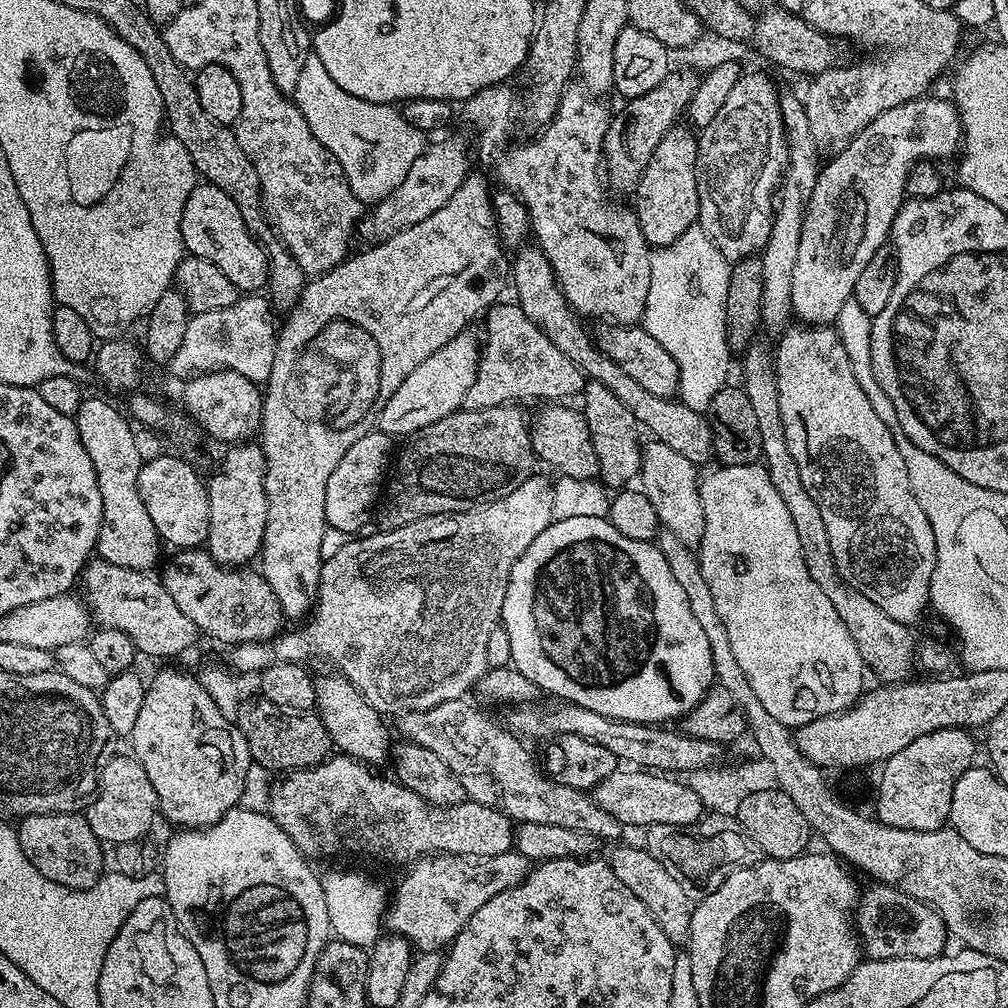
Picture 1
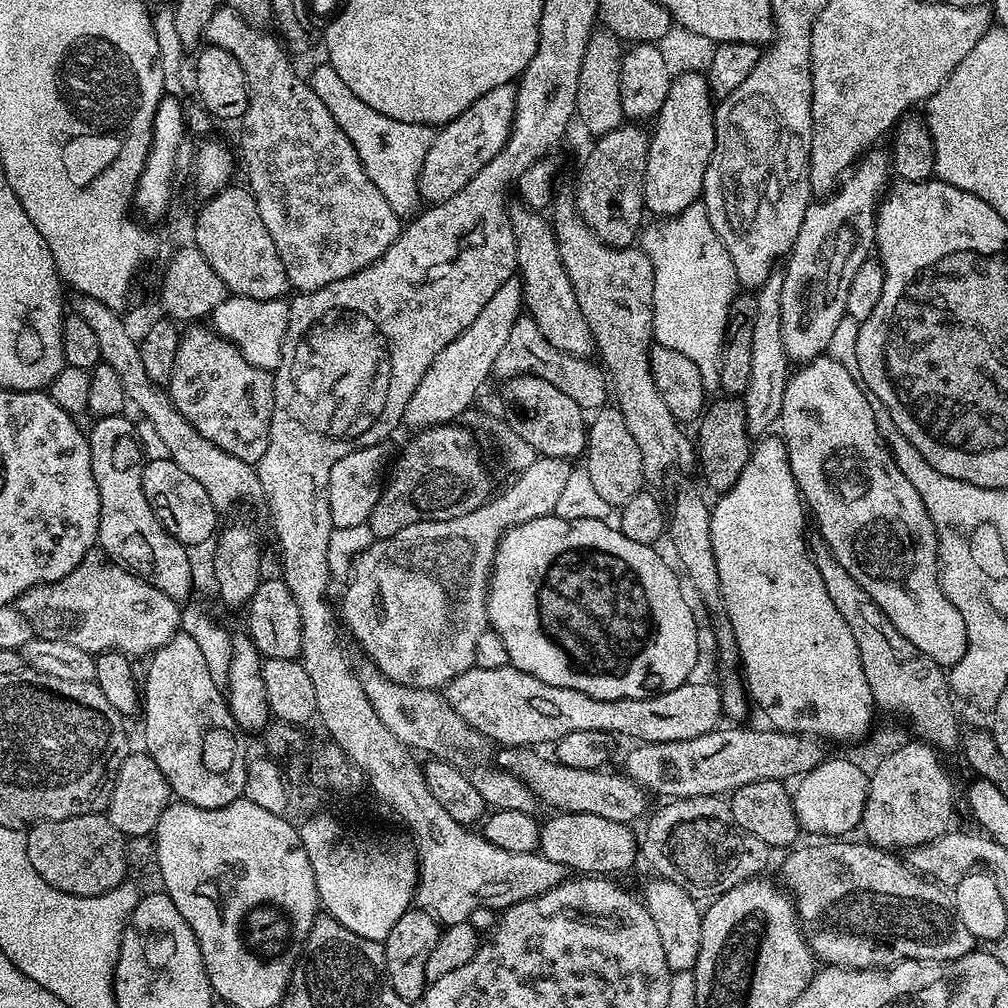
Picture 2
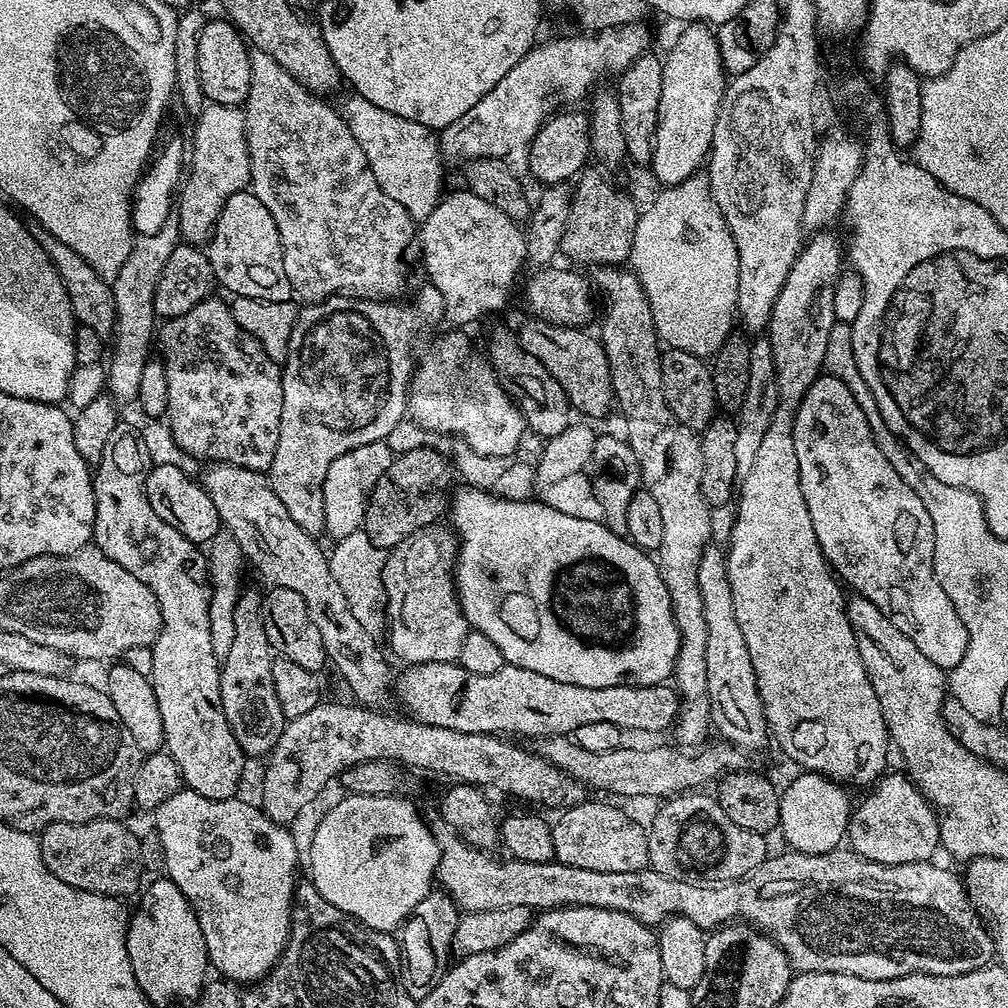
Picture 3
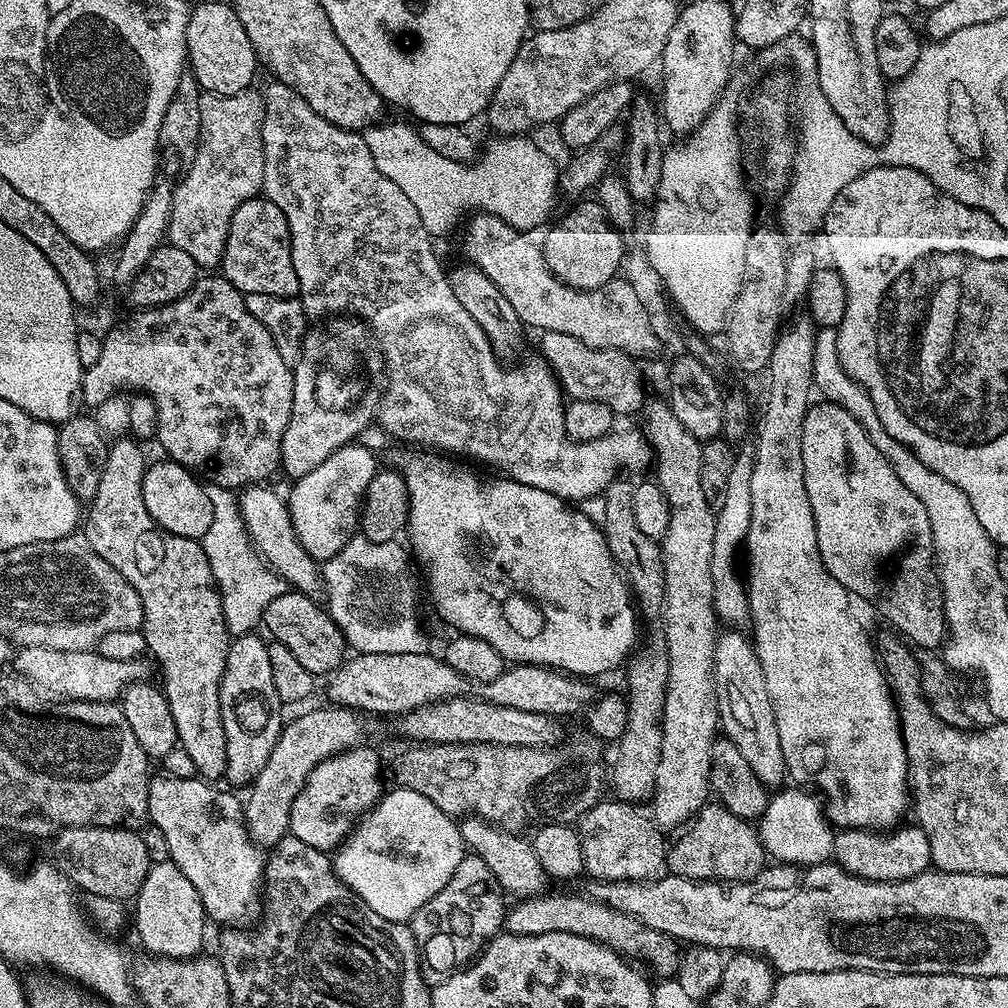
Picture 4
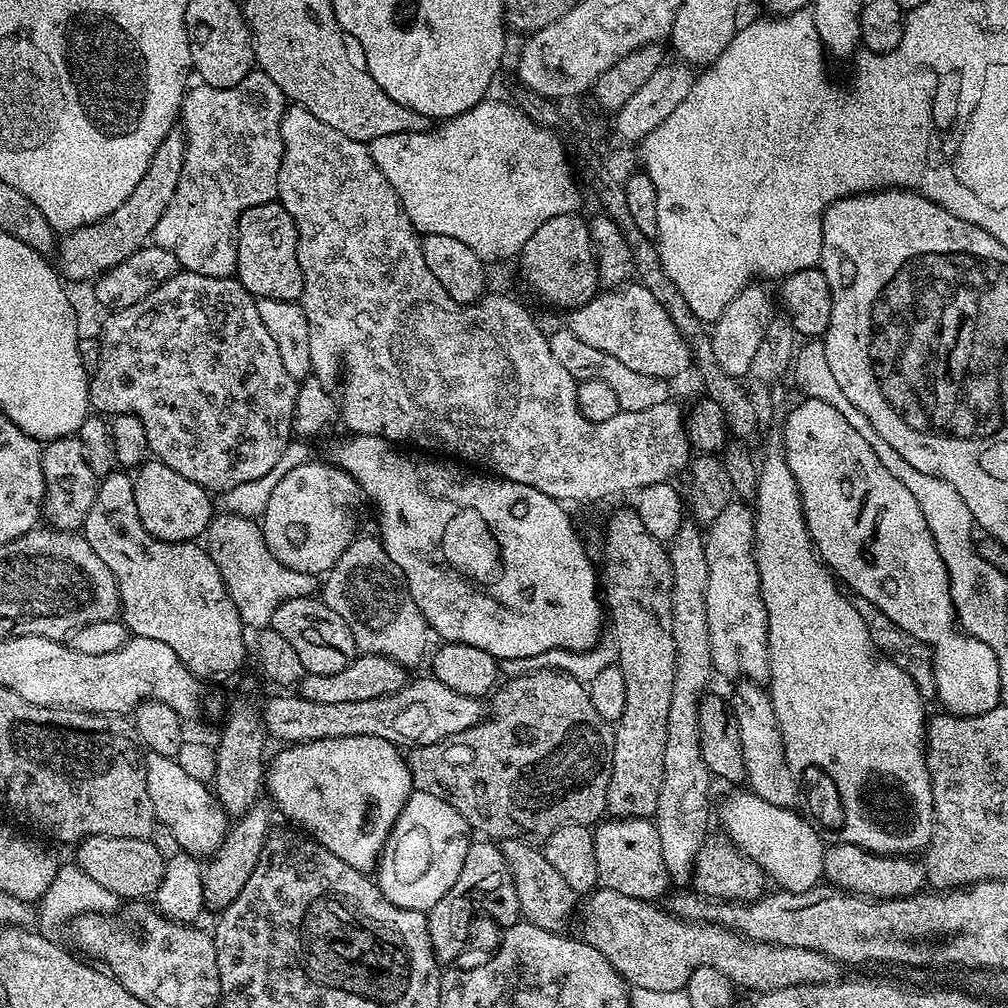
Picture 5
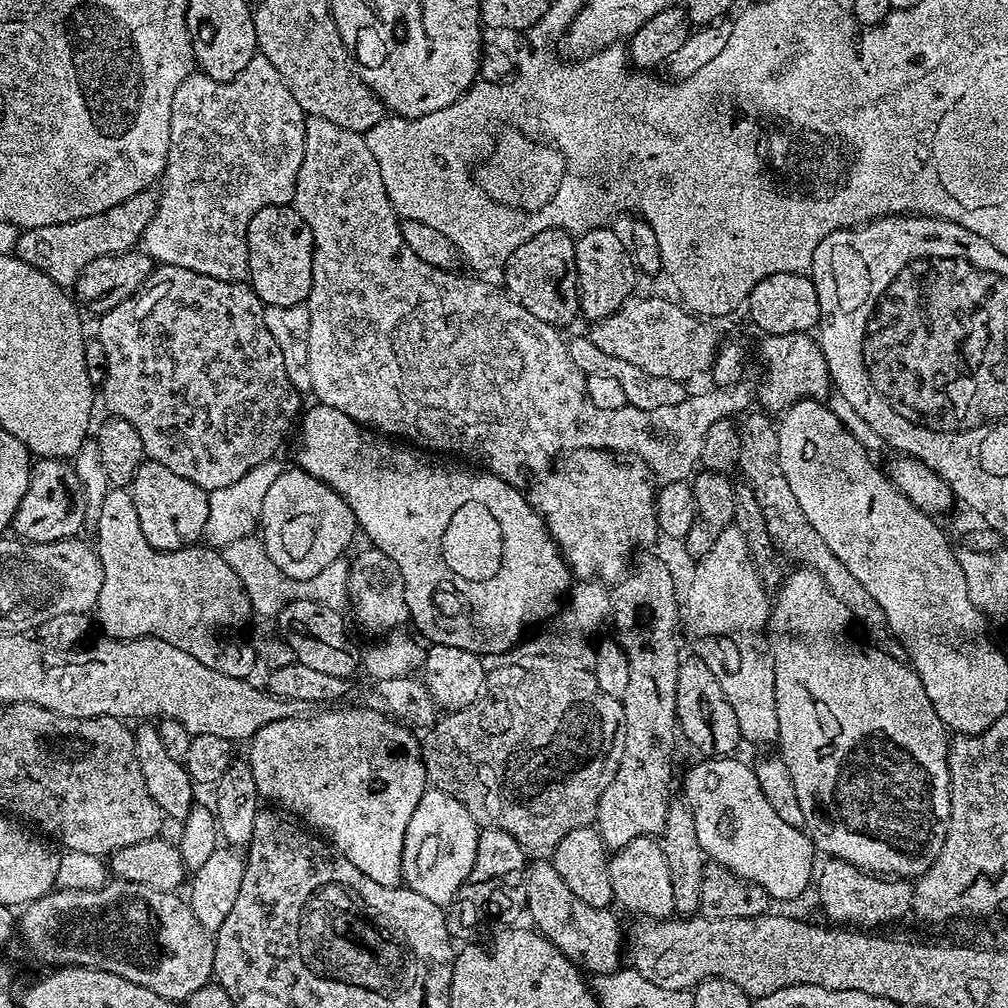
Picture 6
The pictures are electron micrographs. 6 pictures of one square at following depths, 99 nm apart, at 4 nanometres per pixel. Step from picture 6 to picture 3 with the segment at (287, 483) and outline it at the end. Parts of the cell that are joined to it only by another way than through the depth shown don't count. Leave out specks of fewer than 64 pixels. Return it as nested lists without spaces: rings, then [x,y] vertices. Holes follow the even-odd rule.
[[[383,440],[370,442],[330,462],[324,479],[323,531],[327,534],[329,532],[333,536],[333,541],[337,542],[347,535],[361,531],[368,495],[374,490],[378,478],[386,474],[394,459],[394,452],[391,452],[388,446]]]

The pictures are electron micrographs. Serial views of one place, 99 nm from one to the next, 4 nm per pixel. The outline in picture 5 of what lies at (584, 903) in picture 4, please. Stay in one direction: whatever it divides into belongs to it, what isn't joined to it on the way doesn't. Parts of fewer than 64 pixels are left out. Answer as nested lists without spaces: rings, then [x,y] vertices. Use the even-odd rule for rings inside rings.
[[[603,886],[597,887],[596,891],[587,897],[588,900],[583,901],[582,912],[584,908],[584,932],[582,939],[590,946],[594,946],[594,950],[598,950],[598,954],[602,954],[602,958],[606,958],[606,962],[610,962],[610,966],[614,966],[614,970],[620,975],[625,984],[632,988],[641,988],[642,990],[662,990],[663,992],[679,992],[687,989],[688,979],[694,970],[698,970],[702,966],[710,966],[714,970],[718,970],[722,974],[726,974],[726,978],[737,989],[749,988],[752,994],[769,992],[770,990],[782,990],[786,986],[798,986],[799,984],[830,984],[833,980],[841,975],[841,965],[830,959],[826,954],[822,954],[818,950],[806,950],[798,946],[782,946],[781,944],[767,944],[761,940],[748,940],[738,932],[732,932],[728,928],[722,927],[720,924],[705,924],[694,920],[680,920],[677,916],[673,916],[671,911],[664,912],[653,901],[639,900],[638,898],[630,898],[626,894],[618,894],[618,890],[610,890]]]

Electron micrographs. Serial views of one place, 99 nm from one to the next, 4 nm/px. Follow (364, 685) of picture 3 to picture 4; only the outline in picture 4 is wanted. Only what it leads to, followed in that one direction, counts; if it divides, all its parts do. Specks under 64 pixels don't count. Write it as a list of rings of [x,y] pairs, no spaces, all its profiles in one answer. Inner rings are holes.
[[[249,486],[239,493],[240,513],[244,519],[244,528],[256,551],[264,557],[265,564],[274,569],[283,578],[285,585],[297,592],[315,597],[322,588],[321,565],[298,542],[296,531],[290,518],[287,499],[279,496],[268,486]]]

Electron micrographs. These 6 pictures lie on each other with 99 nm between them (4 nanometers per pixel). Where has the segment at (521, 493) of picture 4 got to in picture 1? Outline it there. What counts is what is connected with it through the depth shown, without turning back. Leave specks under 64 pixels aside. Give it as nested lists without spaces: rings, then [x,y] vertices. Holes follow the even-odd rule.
[[[570,517],[565,520],[555,520],[534,542],[530,542],[528,550],[514,562],[510,582],[506,586],[506,598],[502,606],[500,624],[510,634],[510,654],[512,664],[517,672],[521,672],[541,693],[549,692],[557,696],[557,701],[566,704],[577,704],[586,710],[594,710],[594,714],[602,714],[611,720],[625,720],[635,724],[667,725],[679,721],[688,715],[688,711],[712,687],[716,671],[714,658],[710,654],[710,641],[706,639],[702,626],[694,618],[690,610],[690,601],[686,599],[686,590],[674,579],[670,571],[670,562],[662,558],[662,550],[651,540],[635,540],[626,538],[626,534],[618,534],[607,518],[602,517]]]

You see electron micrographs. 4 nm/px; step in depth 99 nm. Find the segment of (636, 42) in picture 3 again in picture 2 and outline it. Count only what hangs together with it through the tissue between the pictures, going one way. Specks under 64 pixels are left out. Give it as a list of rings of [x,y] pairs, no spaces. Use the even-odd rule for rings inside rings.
[[[503,84],[490,90],[490,94],[482,94],[474,106],[466,109],[456,120],[443,125],[437,131],[440,133],[431,137],[420,171],[421,201],[433,205],[454,198],[454,194],[458,194],[458,190],[462,190],[462,186],[466,186],[466,182],[470,182],[470,178],[474,178],[474,174],[478,174],[478,170],[482,170],[482,166],[502,150],[515,113],[516,88],[512,84]]]

